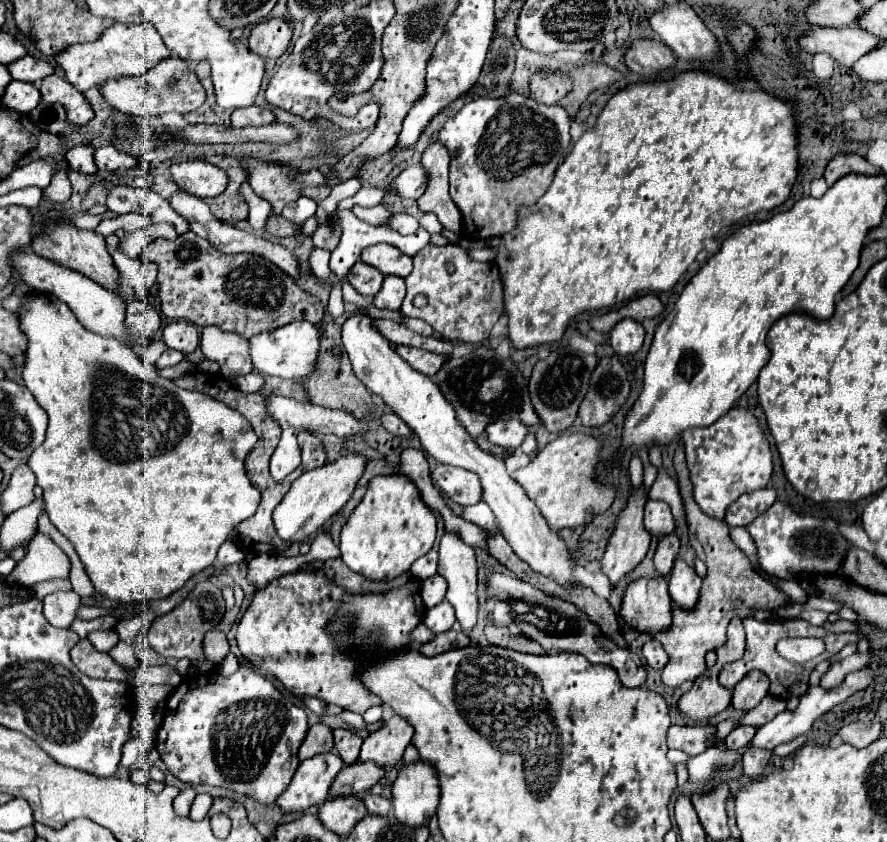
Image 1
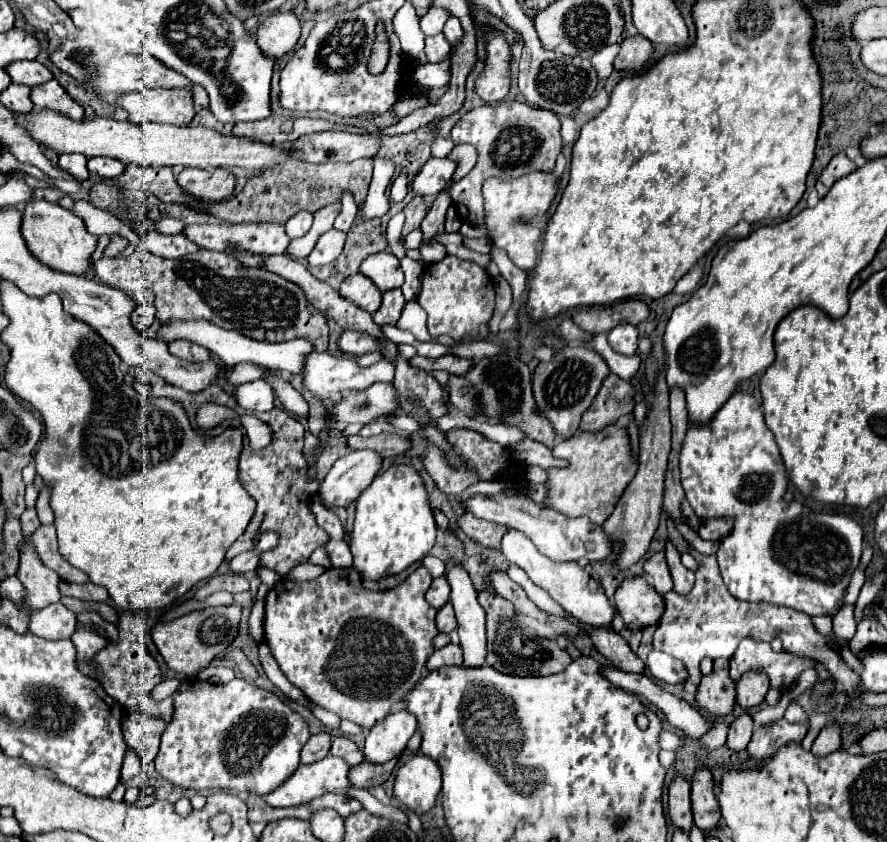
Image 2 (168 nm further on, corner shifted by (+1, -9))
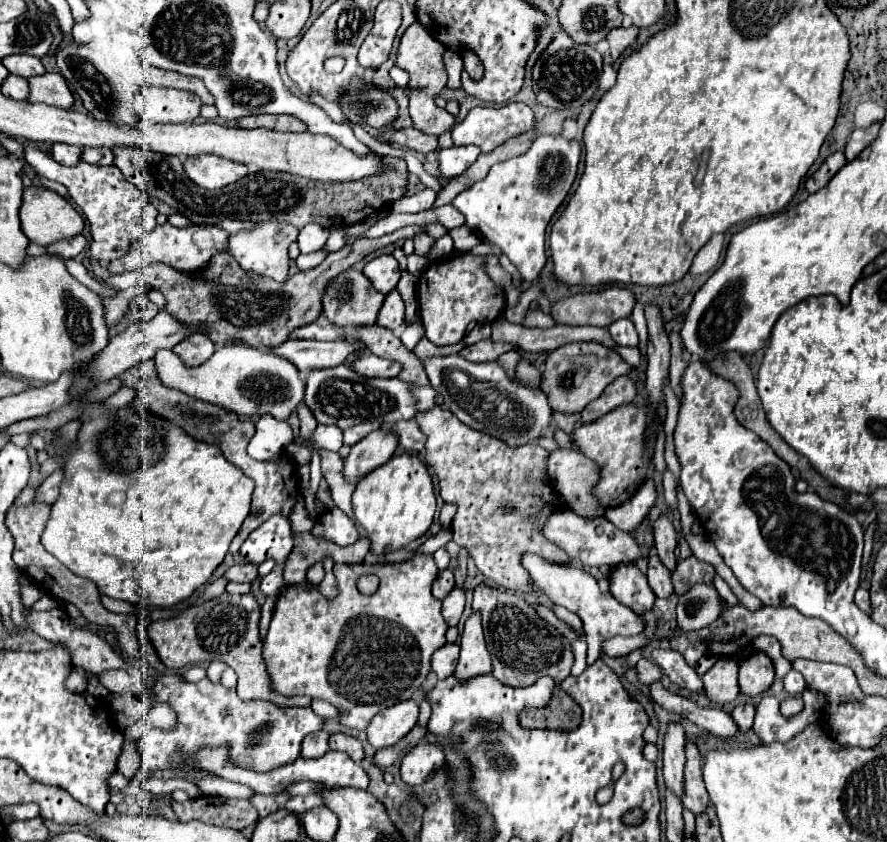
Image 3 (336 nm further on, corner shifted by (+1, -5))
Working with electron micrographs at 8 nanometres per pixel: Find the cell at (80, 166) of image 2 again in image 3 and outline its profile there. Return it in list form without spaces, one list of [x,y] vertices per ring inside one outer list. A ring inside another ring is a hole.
[[[57,143],[57,145],[53,145],[51,151],[53,151],[53,159],[55,159],[57,163],[61,163],[61,165],[73,167],[73,165],[77,165],[77,163],[81,161],[81,149],[77,149],[77,147],[73,147],[73,145]]]

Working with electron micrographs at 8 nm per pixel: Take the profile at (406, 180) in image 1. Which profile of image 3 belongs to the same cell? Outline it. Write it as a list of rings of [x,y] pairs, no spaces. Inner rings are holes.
[[[475,145],[441,149],[439,151],[439,173],[441,173],[441,177],[453,179],[453,177],[465,173],[467,167],[471,167],[475,163],[479,153],[481,153],[481,149],[477,149]]]

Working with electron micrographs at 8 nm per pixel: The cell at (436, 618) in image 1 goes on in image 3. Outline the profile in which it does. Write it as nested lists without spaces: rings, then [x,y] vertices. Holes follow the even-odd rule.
[[[455,587],[455,589],[445,597],[443,609],[441,609],[445,621],[447,621],[451,627],[455,627],[455,625],[459,623],[461,613],[463,613],[463,607],[465,607],[465,593],[463,593],[463,589],[457,589],[457,587]]]

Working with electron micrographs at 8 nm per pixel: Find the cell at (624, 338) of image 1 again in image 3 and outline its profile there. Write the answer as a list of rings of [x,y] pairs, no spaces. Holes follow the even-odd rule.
[[[621,319],[621,321],[615,321],[611,327],[609,327],[609,333],[613,337],[613,341],[617,345],[625,345],[625,347],[637,347],[639,339],[637,339],[637,331],[635,331],[635,325],[631,319]]]

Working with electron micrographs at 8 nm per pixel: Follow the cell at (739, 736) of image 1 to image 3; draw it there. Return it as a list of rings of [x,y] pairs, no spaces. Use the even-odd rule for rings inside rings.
[[[739,703],[739,705],[731,711],[731,717],[733,717],[733,721],[737,723],[737,727],[739,727],[741,733],[749,731],[751,725],[753,725],[753,717],[755,717],[755,707],[753,707],[753,703]]]

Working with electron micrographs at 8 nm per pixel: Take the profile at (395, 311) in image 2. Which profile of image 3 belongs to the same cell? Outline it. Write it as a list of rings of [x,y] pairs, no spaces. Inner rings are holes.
[[[397,289],[389,291],[387,297],[385,297],[385,303],[379,311],[379,317],[377,317],[377,323],[381,327],[387,327],[387,329],[397,329],[399,325],[403,325],[403,301],[401,301],[401,295]]]

